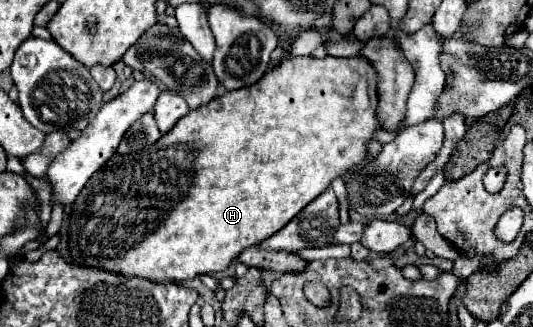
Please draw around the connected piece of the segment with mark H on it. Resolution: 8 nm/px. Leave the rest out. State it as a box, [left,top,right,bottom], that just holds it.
[69,56,379,284]

